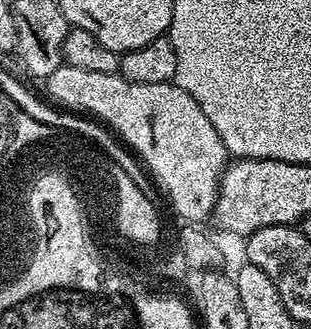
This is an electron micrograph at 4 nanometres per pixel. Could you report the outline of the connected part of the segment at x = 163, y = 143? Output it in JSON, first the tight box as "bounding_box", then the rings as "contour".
{"bounding_box":[44,64,228,224],"contour":[[[67,64],[58,66],[56,72],[47,76],[44,86],[45,93],[59,107],[111,126],[131,146],[127,147],[137,155],[148,174],[166,189],[182,220],[202,224],[213,215],[228,155],[224,140],[212,128],[212,118],[204,116],[200,104],[184,88],[174,82],[136,84],[118,72],[88,72]]]}

